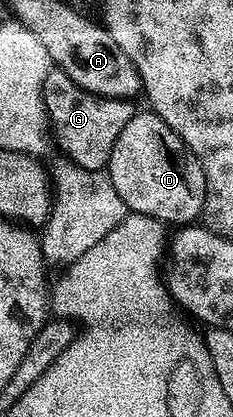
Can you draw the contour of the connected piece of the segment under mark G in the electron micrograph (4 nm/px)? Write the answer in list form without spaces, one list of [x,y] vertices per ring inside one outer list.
[[[53,68],[45,76],[43,85],[43,103],[47,109],[47,121],[53,142],[63,149],[62,157],[66,161],[86,170],[102,170],[106,167],[113,144],[117,144],[117,136],[121,136],[121,128],[129,124],[136,114],[134,101],[126,98],[102,98],[96,94],[85,92],[65,72]]]

